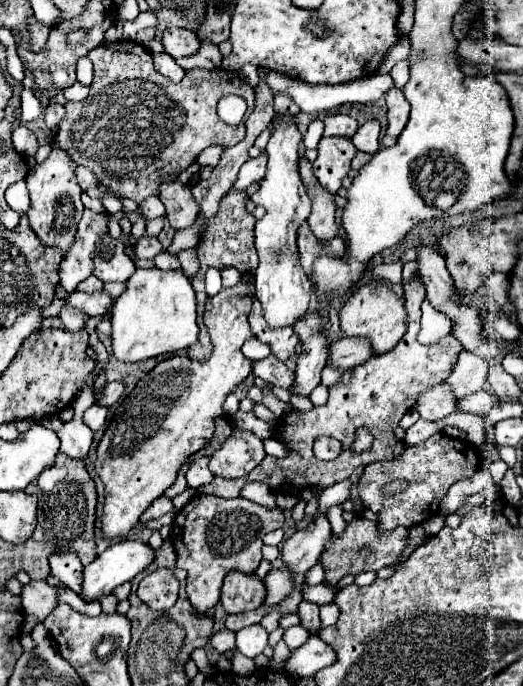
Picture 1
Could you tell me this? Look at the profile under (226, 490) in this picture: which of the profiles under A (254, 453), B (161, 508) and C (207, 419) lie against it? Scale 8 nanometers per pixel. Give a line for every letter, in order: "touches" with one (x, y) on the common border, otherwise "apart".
A: touches (231, 478)
B: apart
C: apart

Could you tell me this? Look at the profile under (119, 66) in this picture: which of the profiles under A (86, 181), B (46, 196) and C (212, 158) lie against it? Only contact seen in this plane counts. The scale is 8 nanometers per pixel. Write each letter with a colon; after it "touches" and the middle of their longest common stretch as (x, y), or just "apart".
A: touches (91, 171)
B: touches (65, 150)
C: touches (209, 146)

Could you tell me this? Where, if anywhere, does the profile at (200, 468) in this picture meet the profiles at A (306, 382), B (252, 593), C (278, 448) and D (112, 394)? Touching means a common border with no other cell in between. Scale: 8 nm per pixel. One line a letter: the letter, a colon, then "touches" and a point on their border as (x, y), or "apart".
A: apart
B: apart
C: apart
D: apart

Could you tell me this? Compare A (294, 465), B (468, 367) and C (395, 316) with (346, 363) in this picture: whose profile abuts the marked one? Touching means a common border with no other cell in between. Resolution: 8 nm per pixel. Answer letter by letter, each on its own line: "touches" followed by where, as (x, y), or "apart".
A: touches (357, 365)
B: apart
C: touches (365, 337)

